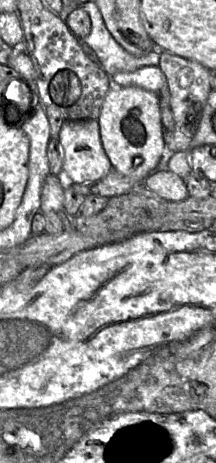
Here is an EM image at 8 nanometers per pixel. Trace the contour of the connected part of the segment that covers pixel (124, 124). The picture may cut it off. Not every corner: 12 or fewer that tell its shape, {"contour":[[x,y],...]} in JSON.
{"contour":[[111,84],[98,117],[112,169],[166,169],[158,93]]}

